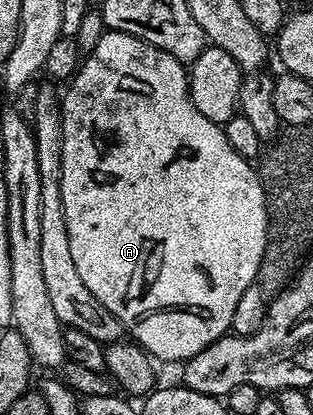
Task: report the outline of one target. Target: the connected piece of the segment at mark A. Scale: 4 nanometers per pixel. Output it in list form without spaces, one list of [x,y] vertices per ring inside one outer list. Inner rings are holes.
[[[106,30],[95,49],[84,56],[68,87],[70,89],[66,93],[63,91],[60,96],[63,118],[63,172],[60,190],[76,271],[84,286],[88,286],[88,290],[124,325],[134,343],[140,345],[155,361],[191,360],[200,354],[200,350],[204,350],[204,346],[216,342],[231,331],[232,314],[236,314],[236,306],[244,290],[255,287],[260,262],[264,258],[268,227],[266,195],[259,173],[251,161],[232,150],[232,142],[228,142],[225,127],[216,122],[208,122],[208,118],[196,110],[190,97],[190,78],[182,61],[132,34]]]

